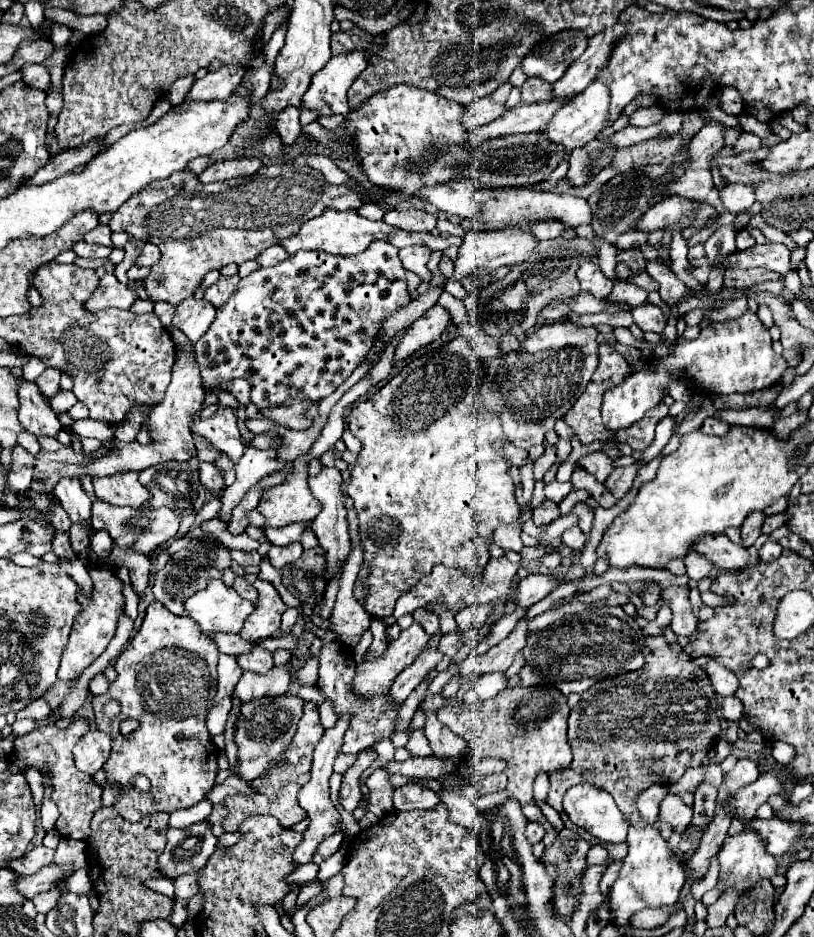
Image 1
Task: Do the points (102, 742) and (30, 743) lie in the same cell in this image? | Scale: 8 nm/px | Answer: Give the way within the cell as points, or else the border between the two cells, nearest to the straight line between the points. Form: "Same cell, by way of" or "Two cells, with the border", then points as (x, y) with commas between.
Two cells, with the border (90, 730), (87, 734), (81, 736), (81, 739), (75, 744), (73, 758), (75, 766), (82, 773), (93, 775)

